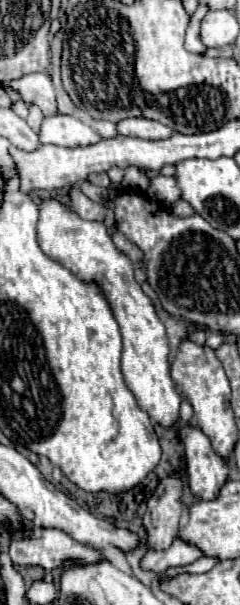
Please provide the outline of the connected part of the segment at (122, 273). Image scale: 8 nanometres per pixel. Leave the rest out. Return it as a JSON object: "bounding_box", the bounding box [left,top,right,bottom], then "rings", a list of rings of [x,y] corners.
{"bounding_box":[37,198,181,428],"rings":[[[45,198],[39,204],[37,242],[51,260],[69,268],[77,278],[81,278],[83,282],[97,282],[121,328],[121,366],[127,388],[133,392],[139,408],[143,408],[153,422],[165,428],[175,424],[179,418],[181,396],[169,374],[169,342],[165,326],[155,314],[151,300],[135,282],[131,260],[115,248],[111,236],[101,222],[81,220],[67,204],[55,198]]]}

